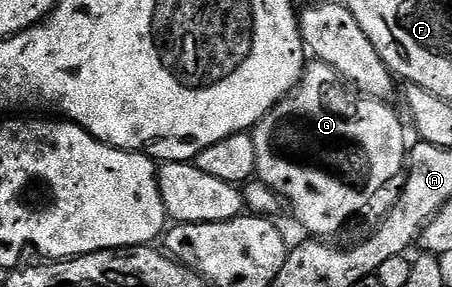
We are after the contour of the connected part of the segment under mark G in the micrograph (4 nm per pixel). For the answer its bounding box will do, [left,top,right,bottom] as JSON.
[251,59,406,235]

